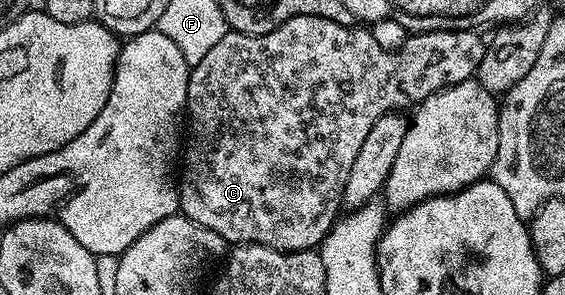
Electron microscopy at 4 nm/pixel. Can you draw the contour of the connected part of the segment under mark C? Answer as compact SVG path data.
M294 16L289 18L279 27L274 28L269 34L245 34L244 32L227 31L221 38L221 42L217 42L217 46L213 46L213 50L209 50L209 54L205 54L205 58L201 58L201 62L197 62L191 68L191 77L189 78L189 86L187 87L187 112L189 113L189 131L185 136L185 151L181 156L181 175L178 177L179 186L179 212L184 216L188 216L193 222L197 222L201 226L205 226L209 230L213 230L217 234L221 234L221 238L226 240L228 245L236 244L260 244L261 246L269 246L276 248L282 252L310 252L318 249L322 245L323 239L331 233L331 228L335 225L335 221L341 216L341 210L344 207L343 195L345 194L345 182L349 182L349 170L353 170L353 162L357 158L357 154L361 151L361 145L365 143L366 136L373 126L373 122L377 122L377 118L381 118L390 112L398 112L400 110L414 109L422 100L429 98L435 92L440 92L442 88L448 88L454 84L460 84L466 80L472 79L478 73L481 66L481 58L485 58L485 50L488 41L482 40L478 31L466 28L465 30L433 30L432 32L416 32L408 35L407 40L400 48L390 52L385 50L385 46L377 43L377 38L373 38L373 34L366 27L352 26L349 24L338 24L329 18L321 18L320 16Z

